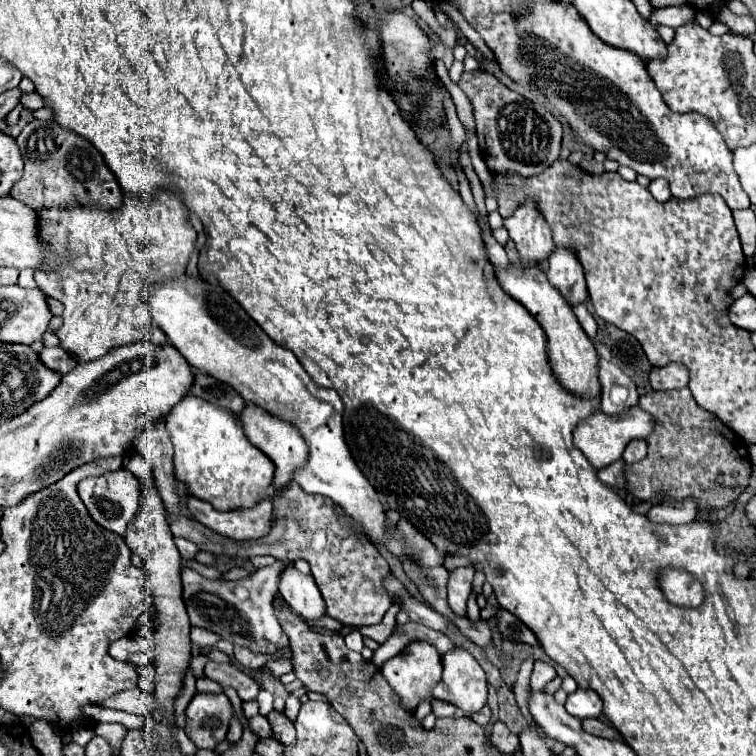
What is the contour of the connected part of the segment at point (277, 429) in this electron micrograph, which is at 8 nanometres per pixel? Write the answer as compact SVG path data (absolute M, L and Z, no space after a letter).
M249 403L249 407L245 407L245 411L241 413L241 421L243 421L243 429L245 429L247 439L275 463L273 487L277 493L283 491L289 483L295 481L295 471L299 471L307 461L309 451L307 451L305 439L301 437L301 433L297 431L295 425L271 415L269 411L265 411L263 407L253 405L253 403Z

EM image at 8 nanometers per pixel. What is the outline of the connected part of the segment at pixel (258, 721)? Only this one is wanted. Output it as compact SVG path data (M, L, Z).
M259 715L259 717L249 719L249 725L251 725L251 729L253 729L261 739L265 739L265 737L271 737L271 735L273 735L269 721L267 721L265 717L261 717L261 715Z

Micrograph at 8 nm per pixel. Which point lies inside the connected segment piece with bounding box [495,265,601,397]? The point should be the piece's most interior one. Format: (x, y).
(573, 358)

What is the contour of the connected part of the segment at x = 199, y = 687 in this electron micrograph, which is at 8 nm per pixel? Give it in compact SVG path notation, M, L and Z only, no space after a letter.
M203 676L196 680L196 691L199 693L221 693L223 689L219 683Z

